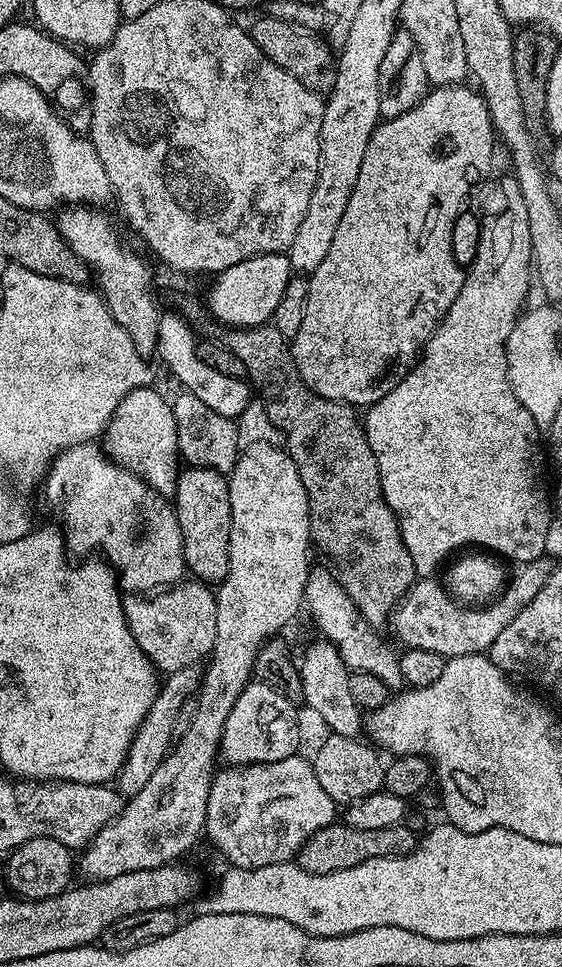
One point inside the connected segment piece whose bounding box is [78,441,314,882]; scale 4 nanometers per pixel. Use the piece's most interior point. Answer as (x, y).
(270, 540)

